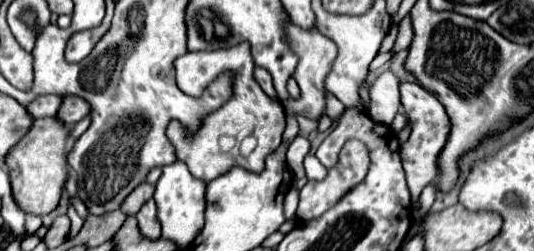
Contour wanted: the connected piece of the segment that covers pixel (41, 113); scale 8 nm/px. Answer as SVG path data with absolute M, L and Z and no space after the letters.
M42 95L38 99L34 99L28 105L28 113L32 119L42 119L42 117L54 117L58 113L62 99L58 95Z

